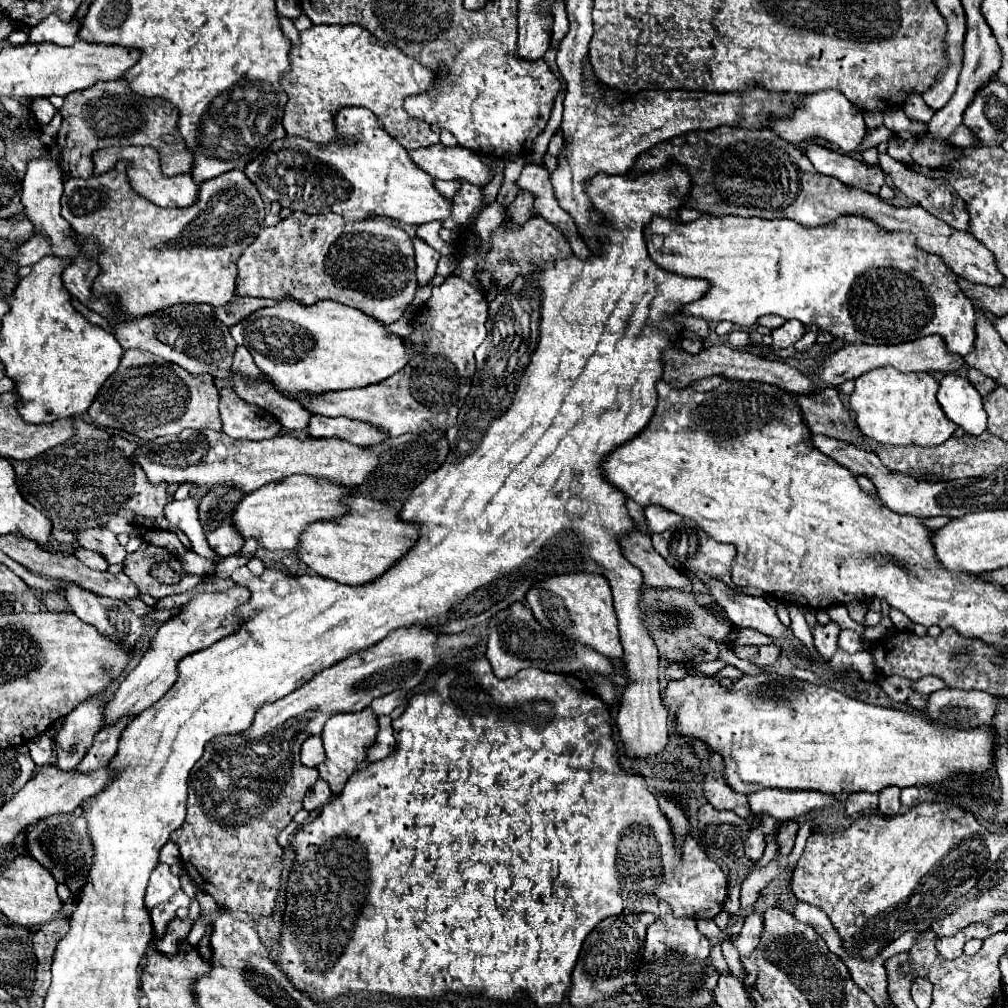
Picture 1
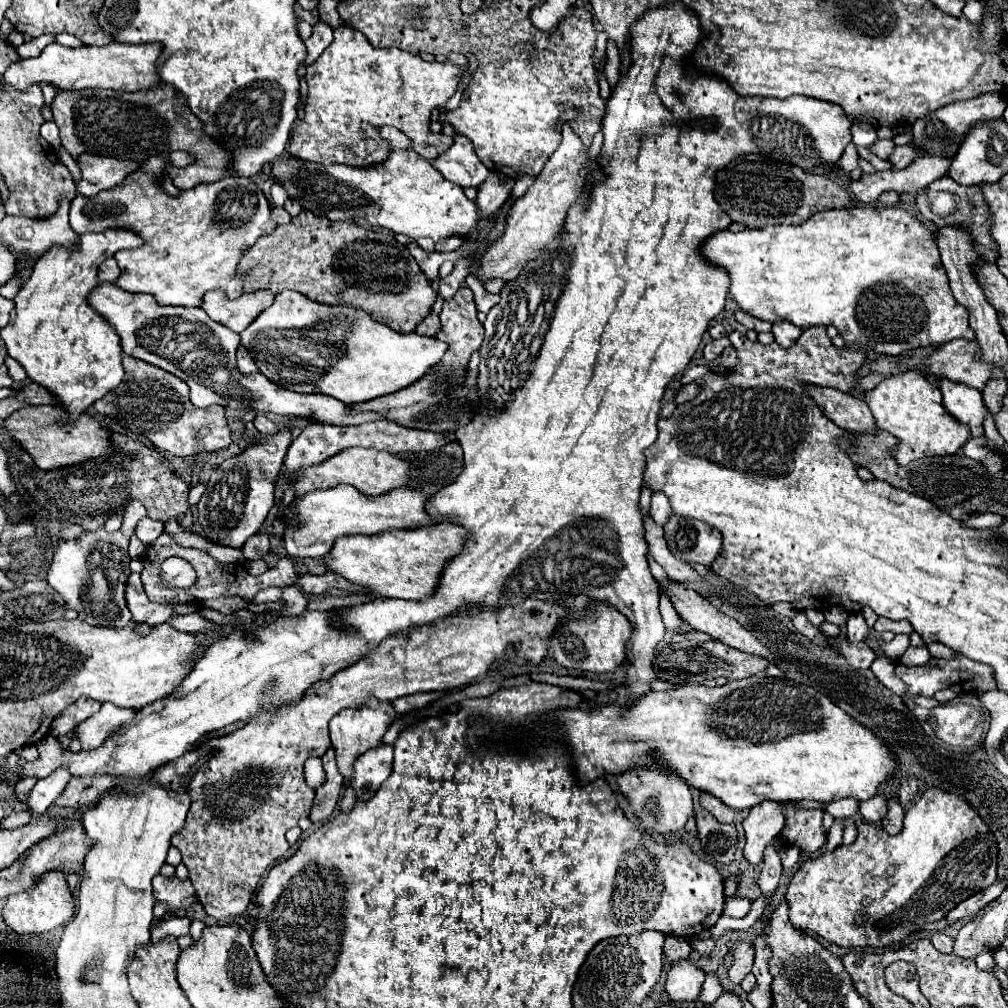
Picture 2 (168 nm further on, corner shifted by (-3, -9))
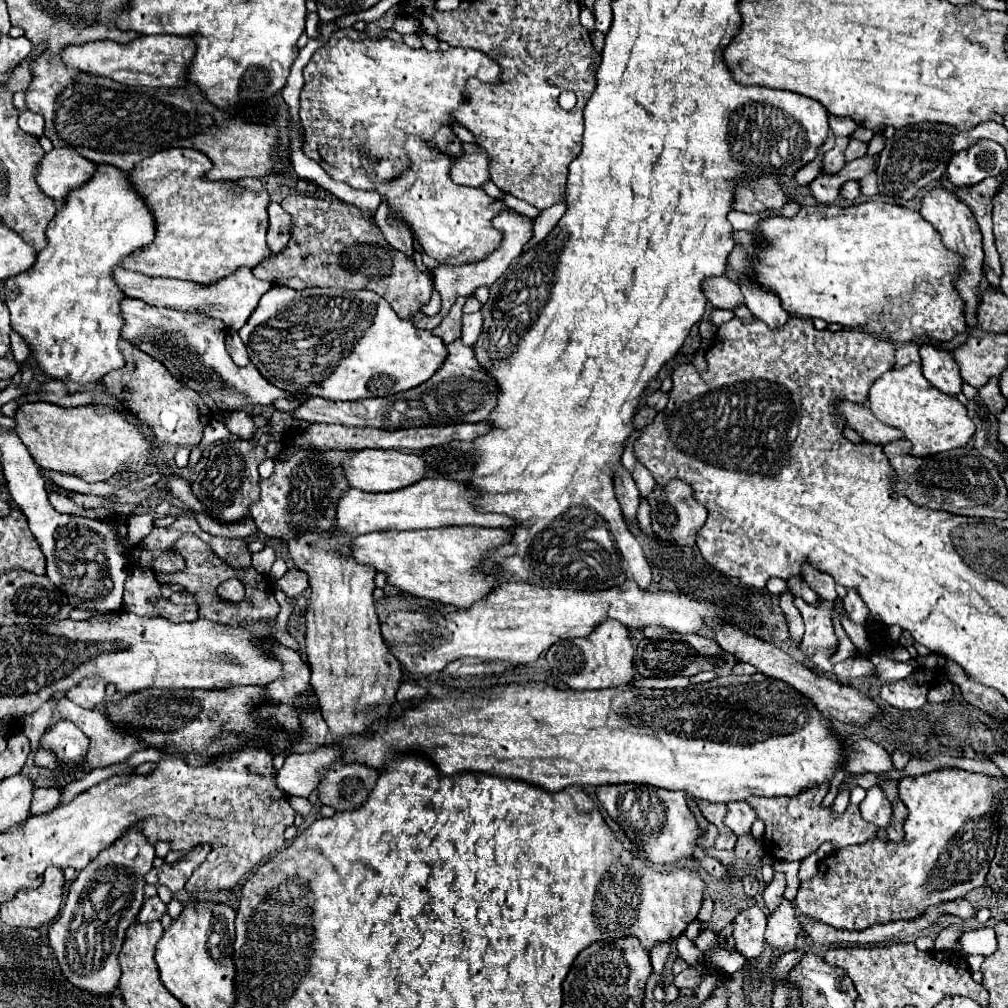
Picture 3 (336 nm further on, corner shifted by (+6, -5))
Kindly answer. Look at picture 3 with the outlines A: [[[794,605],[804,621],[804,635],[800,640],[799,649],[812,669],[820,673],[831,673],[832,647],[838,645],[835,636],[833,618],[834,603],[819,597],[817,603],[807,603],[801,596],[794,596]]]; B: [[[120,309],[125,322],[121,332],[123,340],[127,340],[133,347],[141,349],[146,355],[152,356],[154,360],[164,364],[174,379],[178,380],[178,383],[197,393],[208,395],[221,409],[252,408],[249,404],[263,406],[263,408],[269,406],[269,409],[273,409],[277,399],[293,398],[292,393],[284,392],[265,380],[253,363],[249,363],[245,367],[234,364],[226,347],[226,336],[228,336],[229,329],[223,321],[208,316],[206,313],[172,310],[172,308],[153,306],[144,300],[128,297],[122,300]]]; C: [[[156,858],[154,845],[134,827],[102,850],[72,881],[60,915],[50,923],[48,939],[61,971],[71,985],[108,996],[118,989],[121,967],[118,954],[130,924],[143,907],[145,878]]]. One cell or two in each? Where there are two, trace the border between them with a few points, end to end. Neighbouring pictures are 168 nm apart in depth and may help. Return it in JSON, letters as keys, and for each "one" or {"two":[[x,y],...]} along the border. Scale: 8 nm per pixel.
{"A":"one","B":"one","C":"one"}

